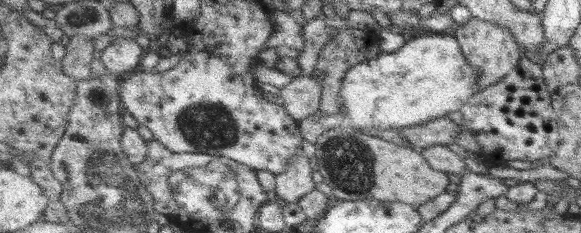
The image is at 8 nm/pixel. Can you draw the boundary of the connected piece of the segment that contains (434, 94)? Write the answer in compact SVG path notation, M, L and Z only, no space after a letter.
M421 33L410 37L405 47L395 53L383 52L377 59L356 65L350 69L342 91L342 113L345 123L370 134L370 129L393 129L425 124L450 113L461 112L480 90L480 71L468 63L466 55L455 35Z

